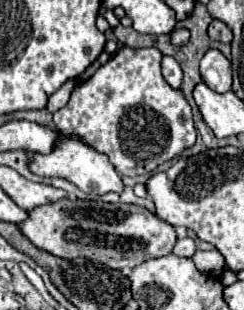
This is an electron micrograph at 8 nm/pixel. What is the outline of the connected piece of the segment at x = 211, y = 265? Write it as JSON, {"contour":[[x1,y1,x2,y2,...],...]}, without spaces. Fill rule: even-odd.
{"contour":[[212,249,212,251,197,250,192,260,200,273,208,273,212,277,220,277,222,271,224,271,224,259,216,249]]}

